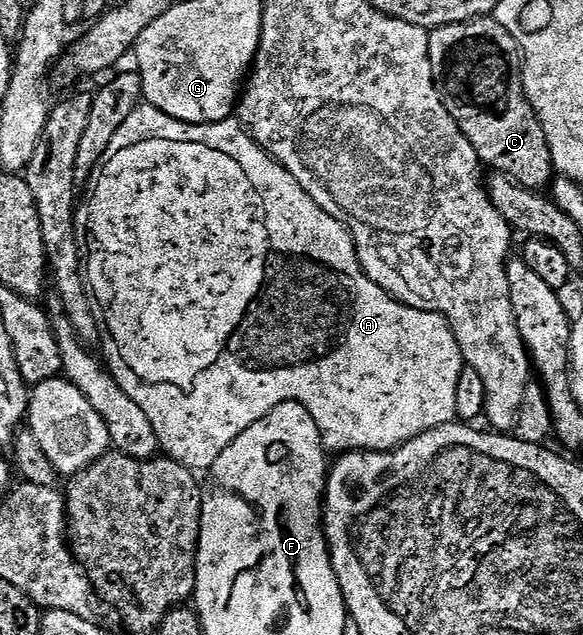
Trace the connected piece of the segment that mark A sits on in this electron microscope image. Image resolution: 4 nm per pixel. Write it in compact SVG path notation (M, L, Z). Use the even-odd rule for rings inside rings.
M141 104L133 116L129 116L129 120L117 128L117 136L113 136L110 154L102 170L99 179L98 176L94 179L95 191L87 206L87 234L91 239L85 242L85 277L106 330L101 338L101 350L107 353L106 365L125 396L129 396L133 404L141 404L141 410L149 416L166 457L196 472L210 471L217 456L221 456L221 452L225 452L225 448L229 448L229 444L233 444L233 440L237 440L245 428L253 428L261 416L269 416L269 412L273 412L273 408L282 402L300 402L311 413L313 420L317 420L324 447L331 452L394 450L419 434L456 421L457 382L461 380L465 363L459 341L447 319L431 310L418 310L397 301L385 288L371 280L359 263L350 229L340 219L320 208L290 172L272 154L256 144L238 117L232 116L211 126L189 124L153 105ZM159 306L163 318L157 318L157 324L187 326L187 332L191 332L191 342L187 336L187 344L183 344L181 350L171 350L169 344L167 348L159 350L159 328L155 328L157 334L153 352L151 308Z

